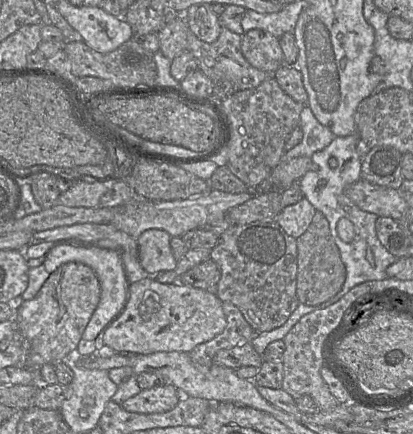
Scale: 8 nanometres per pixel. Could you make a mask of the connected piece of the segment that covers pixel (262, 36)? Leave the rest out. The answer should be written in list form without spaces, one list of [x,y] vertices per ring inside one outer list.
[[[251,29],[242,35],[241,51],[253,67],[273,77],[275,71],[284,64],[279,39],[262,29]]]

